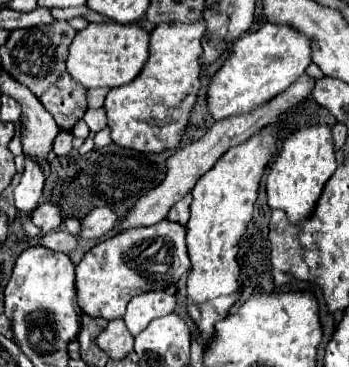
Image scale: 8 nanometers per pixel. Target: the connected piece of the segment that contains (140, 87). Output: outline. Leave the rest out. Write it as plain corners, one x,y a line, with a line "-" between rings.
205,19
195,23
159,23
149,31
149,59
141,73
127,85
115,87
105,99
107,125
111,139
117,145
143,153
159,153
179,145
181,133
187,125
189,111
199,91
201,75
201,37
205,33

